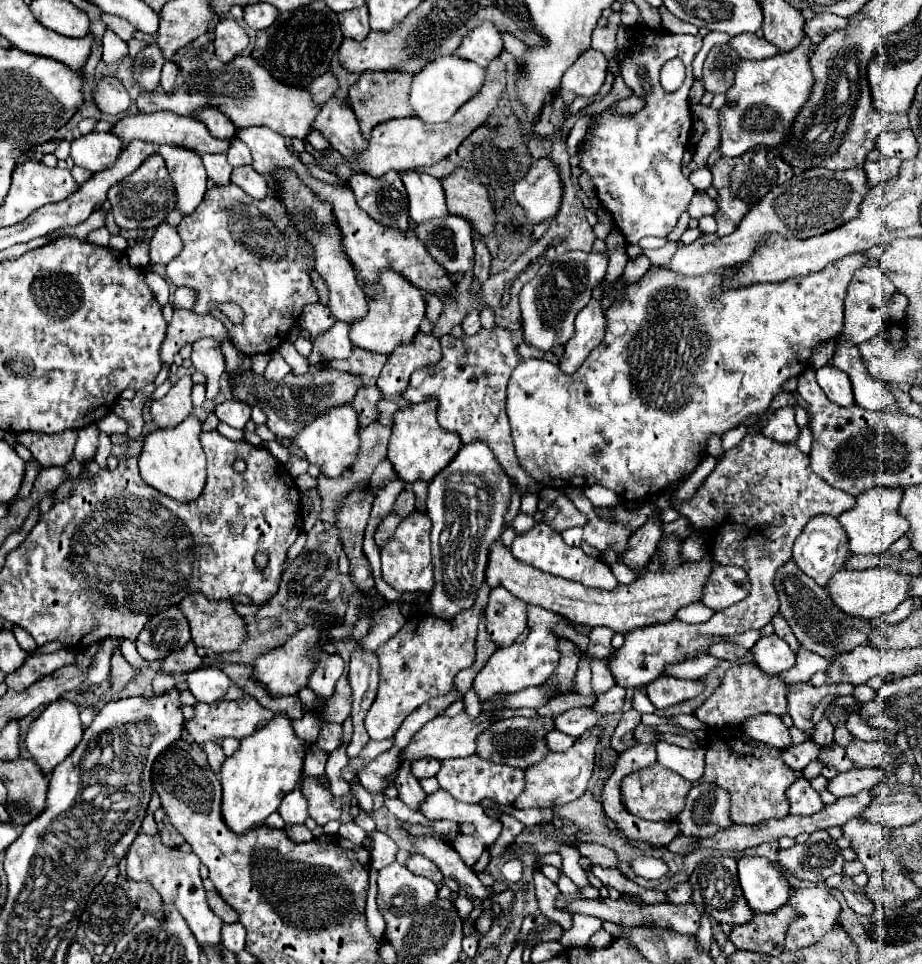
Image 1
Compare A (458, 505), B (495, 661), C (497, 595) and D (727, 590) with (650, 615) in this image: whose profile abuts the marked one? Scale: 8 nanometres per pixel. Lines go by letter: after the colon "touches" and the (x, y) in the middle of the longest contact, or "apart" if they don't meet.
A: touches (487, 559)
B: touches (554, 613)
C: touches (511, 593)
D: touches (707, 580)

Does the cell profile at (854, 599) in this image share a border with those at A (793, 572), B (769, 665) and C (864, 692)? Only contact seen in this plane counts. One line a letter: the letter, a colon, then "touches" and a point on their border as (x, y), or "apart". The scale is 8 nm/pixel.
A: touches (840, 609)
B: apart
C: apart

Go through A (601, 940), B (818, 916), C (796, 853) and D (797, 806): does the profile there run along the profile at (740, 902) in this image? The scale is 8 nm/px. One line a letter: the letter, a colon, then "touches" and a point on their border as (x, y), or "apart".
A: apart
B: apart
C: apart
D: apart

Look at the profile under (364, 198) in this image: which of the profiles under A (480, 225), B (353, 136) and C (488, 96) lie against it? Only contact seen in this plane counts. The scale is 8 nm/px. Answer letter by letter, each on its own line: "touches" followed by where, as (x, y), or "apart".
A: apart
B: apart
C: touches (376, 176)

